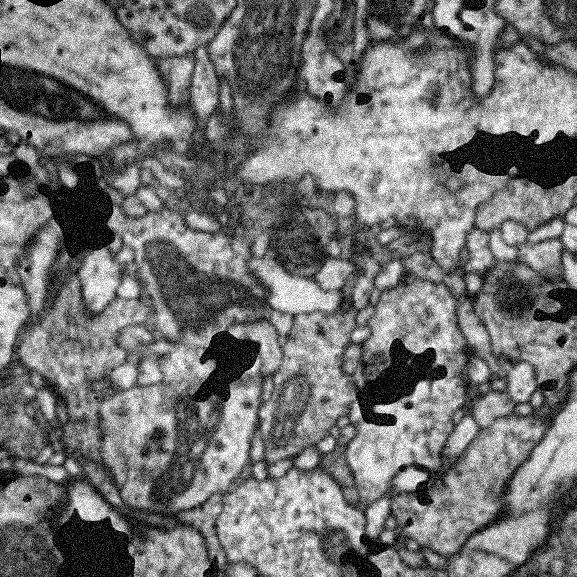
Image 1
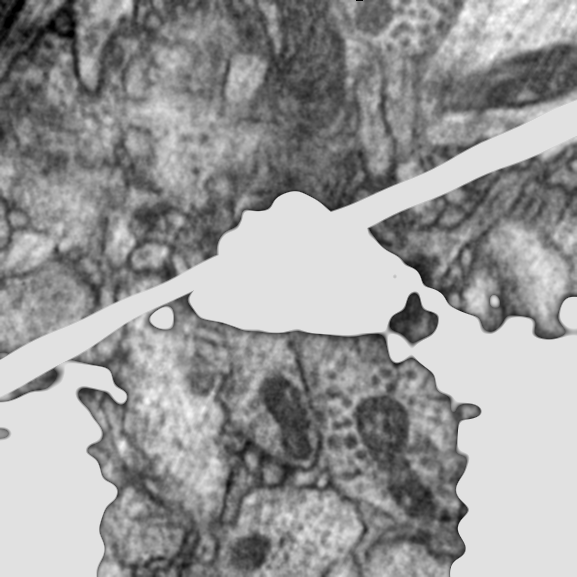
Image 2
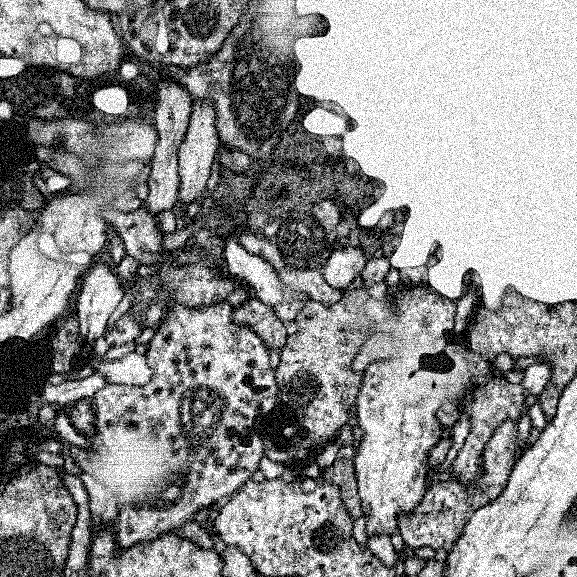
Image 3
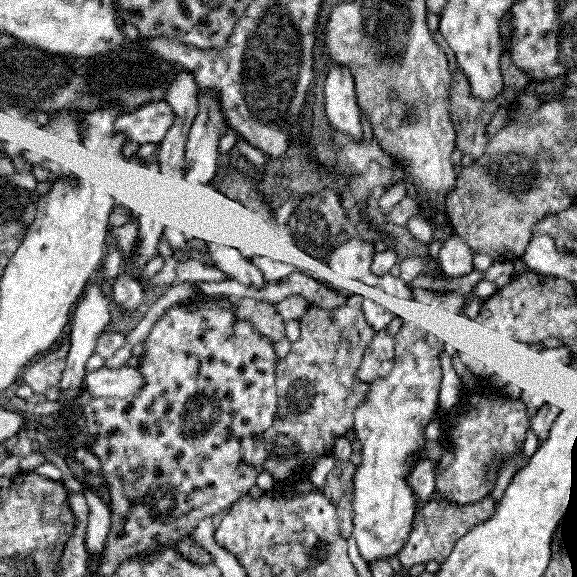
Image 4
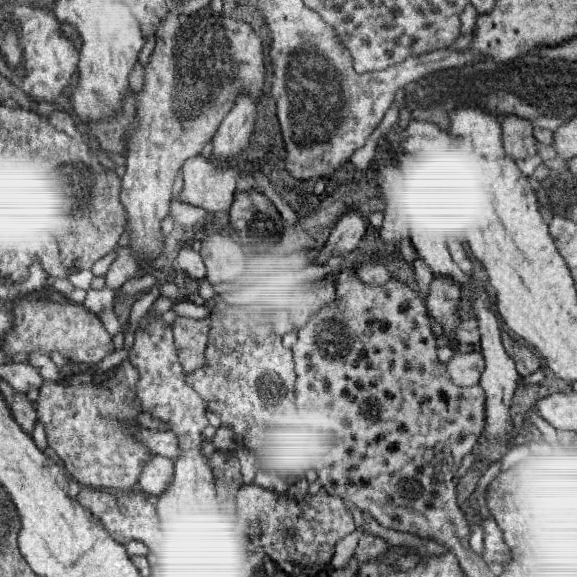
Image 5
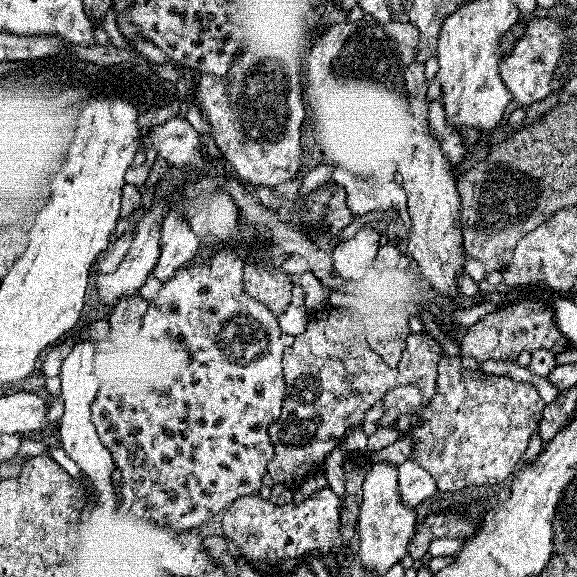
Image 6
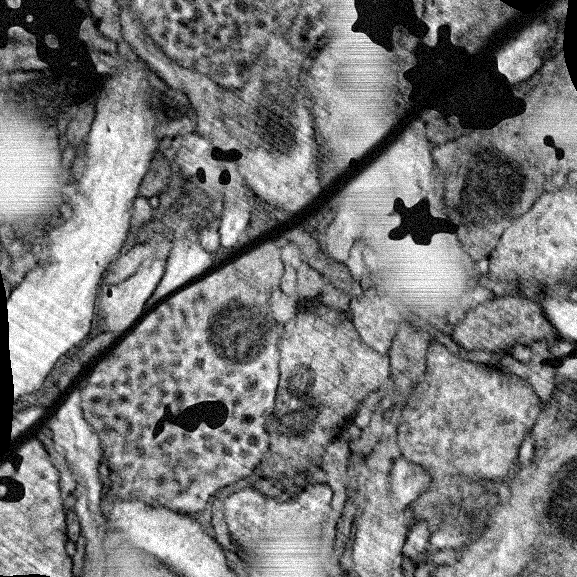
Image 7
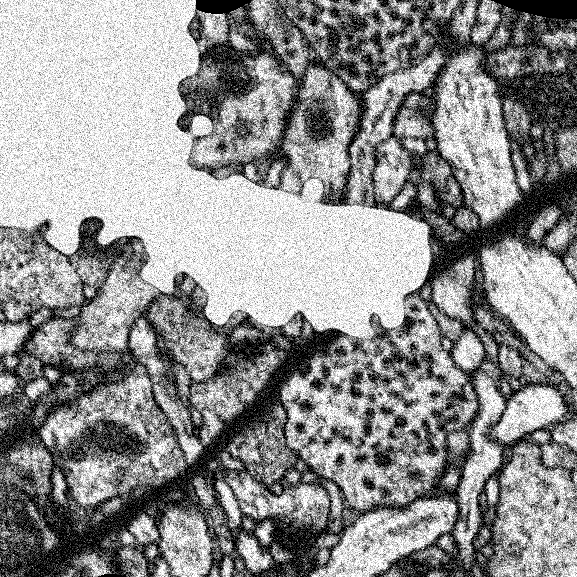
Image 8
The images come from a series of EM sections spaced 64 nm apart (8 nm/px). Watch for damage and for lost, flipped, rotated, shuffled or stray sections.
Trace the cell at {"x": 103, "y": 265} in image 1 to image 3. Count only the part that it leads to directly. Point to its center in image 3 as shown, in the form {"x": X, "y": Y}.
{"x": 101, "y": 293}

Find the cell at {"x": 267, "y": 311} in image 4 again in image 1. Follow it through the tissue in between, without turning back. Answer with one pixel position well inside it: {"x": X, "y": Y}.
{"x": 259, "y": 334}

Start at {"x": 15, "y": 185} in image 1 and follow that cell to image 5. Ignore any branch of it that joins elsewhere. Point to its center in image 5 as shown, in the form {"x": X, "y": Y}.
{"x": 573, "y": 241}

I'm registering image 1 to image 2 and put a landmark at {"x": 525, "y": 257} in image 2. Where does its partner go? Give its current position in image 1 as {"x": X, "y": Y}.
{"x": 57, "y": 245}

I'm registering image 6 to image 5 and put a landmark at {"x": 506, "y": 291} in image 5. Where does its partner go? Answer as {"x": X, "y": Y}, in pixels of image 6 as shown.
{"x": 70, "y": 291}

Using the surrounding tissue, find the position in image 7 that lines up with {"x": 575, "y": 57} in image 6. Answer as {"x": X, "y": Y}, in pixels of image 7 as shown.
{"x": 556, "y": 35}

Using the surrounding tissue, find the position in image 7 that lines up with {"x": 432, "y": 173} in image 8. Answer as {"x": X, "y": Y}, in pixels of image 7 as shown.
{"x": 168, "y": 166}

